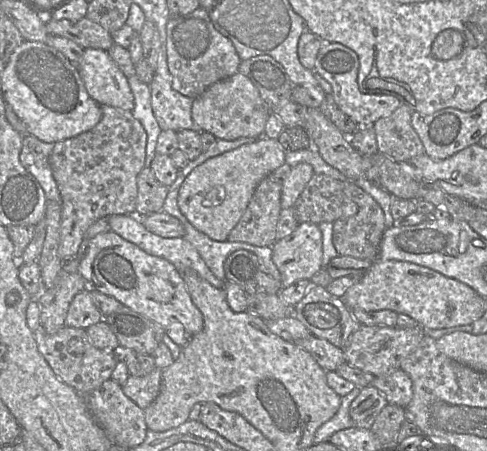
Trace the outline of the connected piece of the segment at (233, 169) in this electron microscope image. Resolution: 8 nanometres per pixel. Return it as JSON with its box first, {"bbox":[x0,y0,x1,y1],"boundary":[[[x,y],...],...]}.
{"bbox":[178,137,285,241],"boundary":[[[259,137],[255,142],[244,144],[206,160],[185,179],[178,194],[178,206],[188,221],[200,232],[215,241],[226,241],[228,235],[244,214],[258,184],[285,163],[285,150],[277,139]]]}

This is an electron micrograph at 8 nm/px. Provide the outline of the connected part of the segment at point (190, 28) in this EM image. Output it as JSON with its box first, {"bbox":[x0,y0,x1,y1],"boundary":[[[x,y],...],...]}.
{"bbox":[165,7,241,99],"boundary":[[[203,7],[184,16],[170,17],[166,33],[165,46],[172,87],[182,95],[195,99],[212,84],[239,72],[241,59],[232,41],[215,29]]]}

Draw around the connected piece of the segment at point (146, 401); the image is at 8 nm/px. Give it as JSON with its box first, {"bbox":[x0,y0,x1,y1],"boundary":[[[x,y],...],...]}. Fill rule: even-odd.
{"bbox":[122,367,162,410],"boundary":[[[155,367],[152,372],[142,377],[129,375],[122,385],[122,390],[128,398],[144,410],[160,392],[161,373],[162,369]]]}

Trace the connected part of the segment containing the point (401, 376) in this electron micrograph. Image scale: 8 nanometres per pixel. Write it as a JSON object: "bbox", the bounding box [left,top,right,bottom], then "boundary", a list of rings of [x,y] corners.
{"bbox":[371,368,413,408],"boundary":[[[401,368],[389,374],[375,376],[371,385],[385,396],[389,404],[406,408],[413,398],[413,382]]]}

